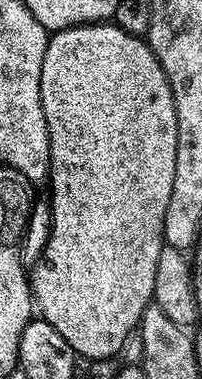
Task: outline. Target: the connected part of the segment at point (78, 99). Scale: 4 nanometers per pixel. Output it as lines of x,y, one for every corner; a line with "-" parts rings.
112,21
86,23
55,32
48,40
46,57
42,57
42,81
40,82
42,109
46,113
46,125
50,137
50,202
52,205
52,228
46,250
48,263
40,271
30,271
32,291
40,291
34,300
39,314
72,346
77,356
84,355
88,361
119,356
129,342
128,334
137,330
143,311
154,299
154,277
158,269
158,257
164,237
166,205
170,205
170,189
174,189
176,172
176,106
166,73
151,47
141,36
131,35

